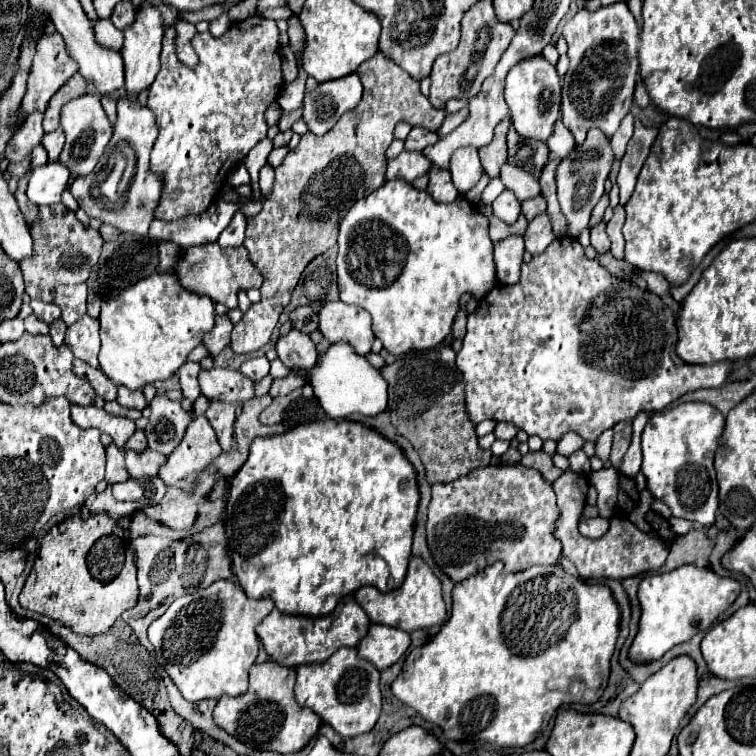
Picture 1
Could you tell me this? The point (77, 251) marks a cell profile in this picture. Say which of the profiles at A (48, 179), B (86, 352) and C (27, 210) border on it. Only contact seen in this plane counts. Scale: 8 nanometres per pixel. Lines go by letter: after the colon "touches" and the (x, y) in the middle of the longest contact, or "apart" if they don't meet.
A: touches (49, 205)
B: touches (77, 321)
C: touches (38, 218)

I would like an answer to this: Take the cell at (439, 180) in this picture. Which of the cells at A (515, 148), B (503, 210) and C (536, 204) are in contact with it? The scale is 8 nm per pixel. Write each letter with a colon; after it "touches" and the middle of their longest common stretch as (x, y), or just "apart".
A: apart
B: apart
C: apart

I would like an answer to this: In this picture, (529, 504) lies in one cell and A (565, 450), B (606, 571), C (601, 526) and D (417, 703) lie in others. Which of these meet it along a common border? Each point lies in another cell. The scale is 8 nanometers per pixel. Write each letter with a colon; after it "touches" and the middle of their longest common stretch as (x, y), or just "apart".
A: apart
B: touches (558, 519)
C: apart
D: touches (506, 568)

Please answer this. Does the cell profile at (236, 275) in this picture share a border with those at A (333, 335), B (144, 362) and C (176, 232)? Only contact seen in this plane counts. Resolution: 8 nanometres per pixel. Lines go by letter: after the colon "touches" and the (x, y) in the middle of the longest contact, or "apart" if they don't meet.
A: apart
B: touches (190, 289)
C: touches (200, 244)

